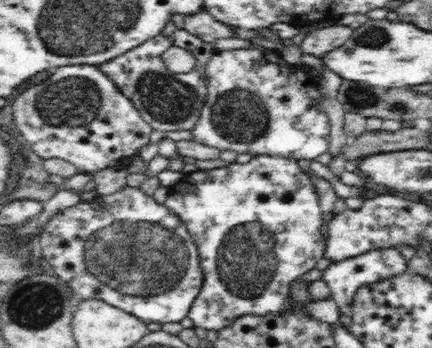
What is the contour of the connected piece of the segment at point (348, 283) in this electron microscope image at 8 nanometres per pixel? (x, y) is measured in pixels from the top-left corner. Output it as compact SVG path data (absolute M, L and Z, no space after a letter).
M379 248L361 255L333 262L323 270L323 280L328 284L332 299L339 306L339 322L350 331L351 310L354 293L363 285L371 285L383 279L389 279L392 275L399 275L407 270L408 261L397 248Z

